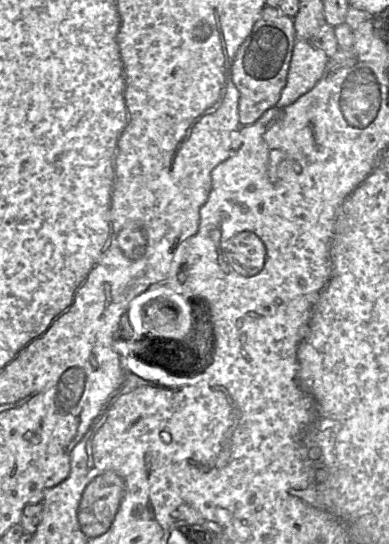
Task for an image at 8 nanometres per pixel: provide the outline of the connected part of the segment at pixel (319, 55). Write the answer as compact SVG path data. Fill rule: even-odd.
M296 38L283 87L276 107L286 107L309 92L321 79L328 57L309 41Z

